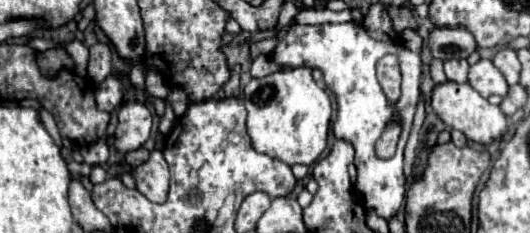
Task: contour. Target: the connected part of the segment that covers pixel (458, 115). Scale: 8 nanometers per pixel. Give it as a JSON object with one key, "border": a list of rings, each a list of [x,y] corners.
{"border":[[[459,82],[435,84],[435,88],[431,92],[431,108],[445,122],[447,128],[461,130],[469,140],[479,142],[479,144],[489,144],[493,140],[501,138],[507,128],[507,116],[499,110],[499,106],[489,104],[469,84],[459,84]]]}

